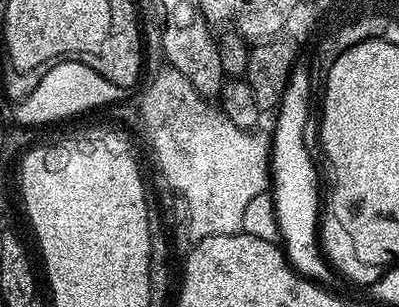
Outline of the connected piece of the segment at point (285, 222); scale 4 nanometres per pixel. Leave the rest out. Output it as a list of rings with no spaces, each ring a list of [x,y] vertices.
[[[298,59],[292,68],[290,79],[286,83],[286,91],[282,95],[280,104],[275,110],[276,130],[270,133],[270,194],[273,207],[276,209],[277,227],[280,229],[279,240],[289,265],[309,281],[324,283],[328,277],[328,261],[320,250],[320,177],[316,174],[313,155],[306,149],[303,131],[306,121],[314,113],[312,107],[314,90],[311,87],[311,67],[309,62]]]

